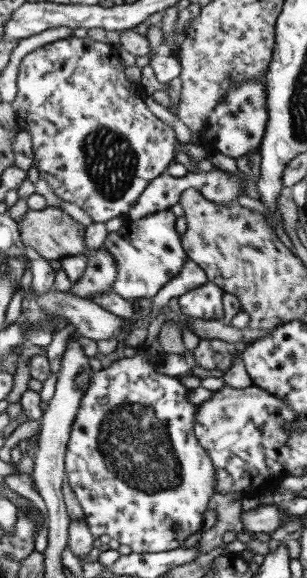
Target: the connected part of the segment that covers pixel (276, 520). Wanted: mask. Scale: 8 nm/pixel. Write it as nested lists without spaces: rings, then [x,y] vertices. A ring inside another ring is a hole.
[[[260,504],[253,510],[241,511],[243,529],[249,532],[266,532],[272,534],[277,528],[283,526],[287,514],[277,504]]]

